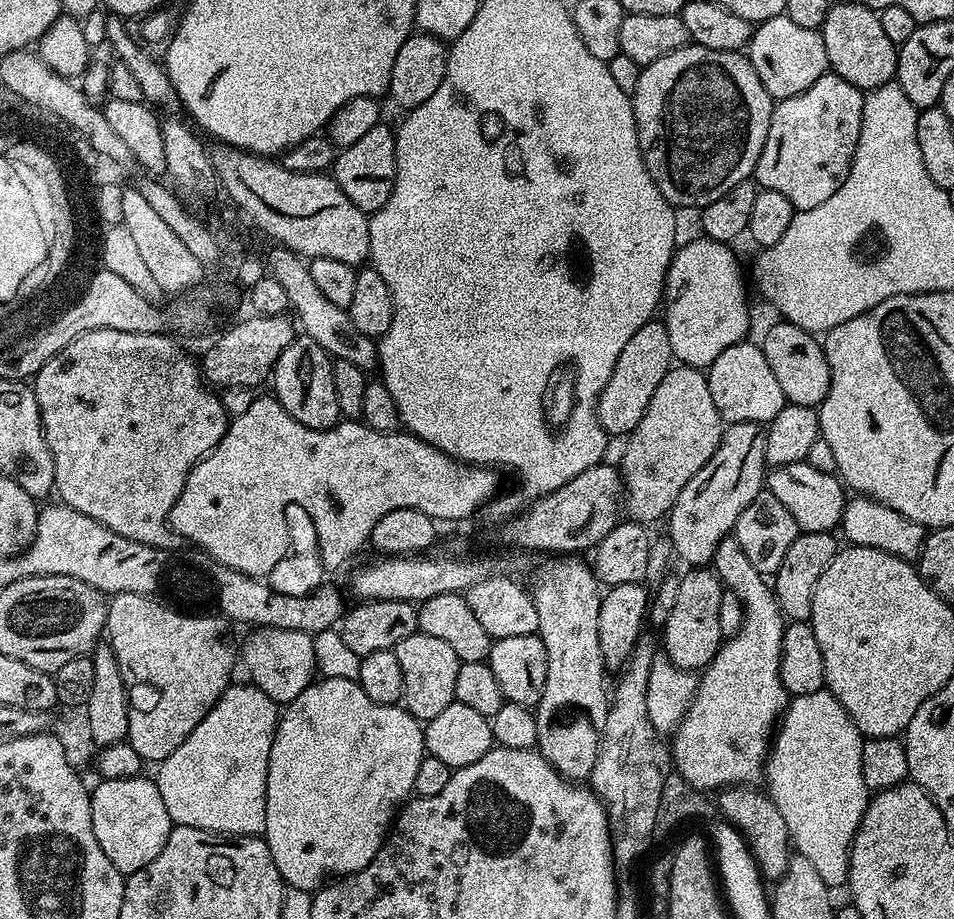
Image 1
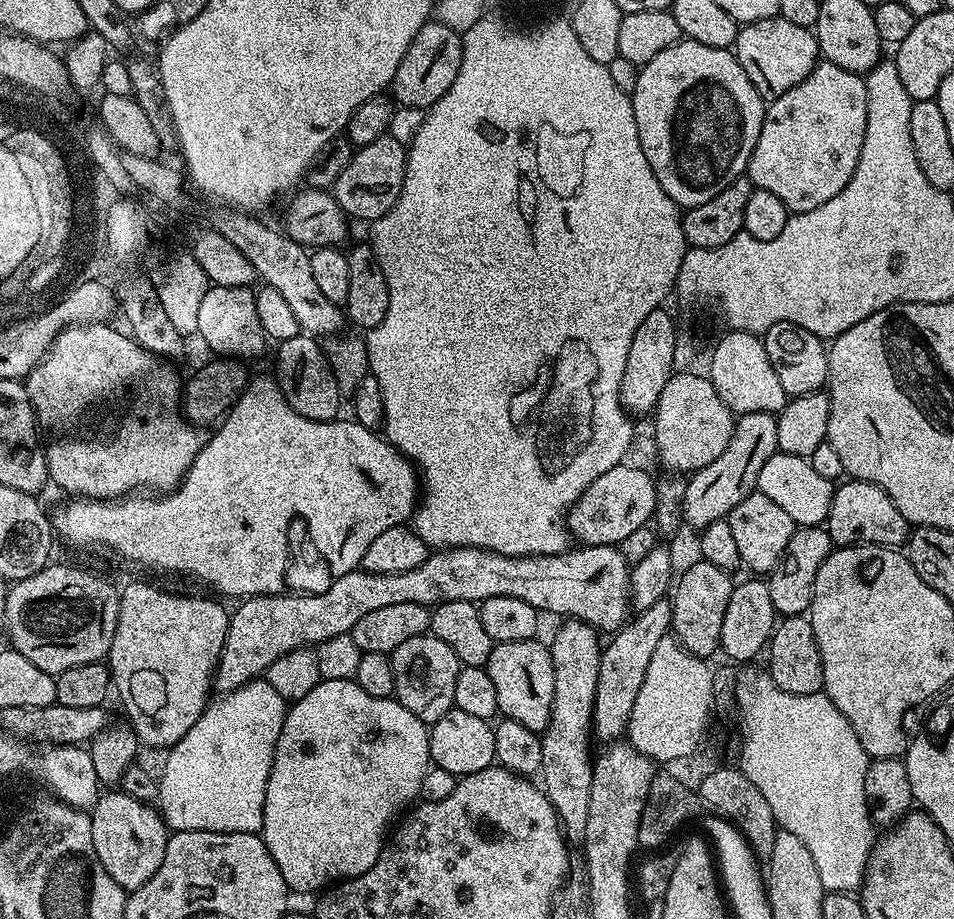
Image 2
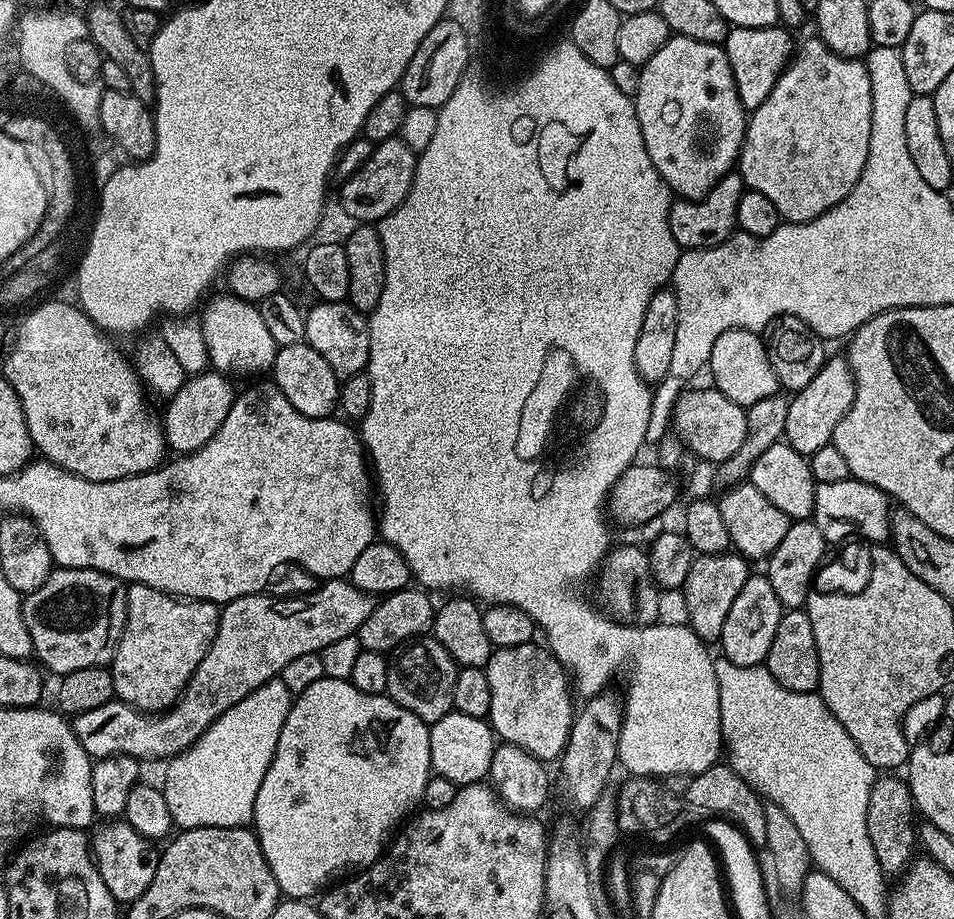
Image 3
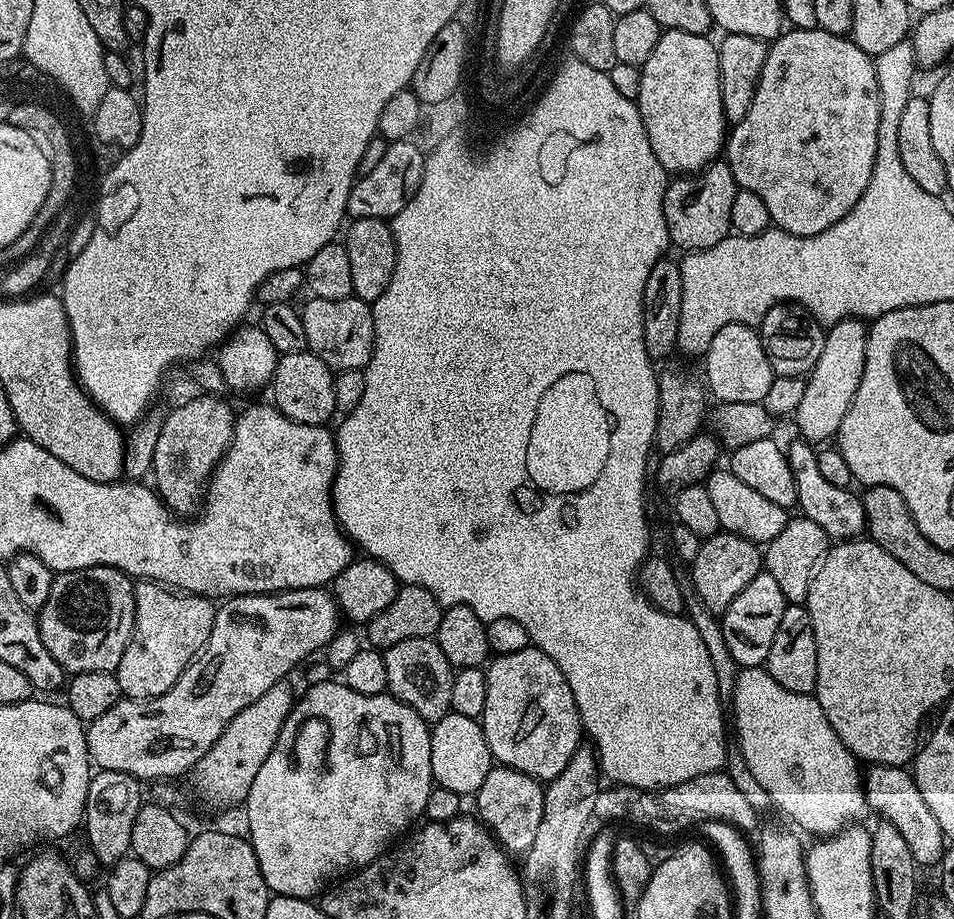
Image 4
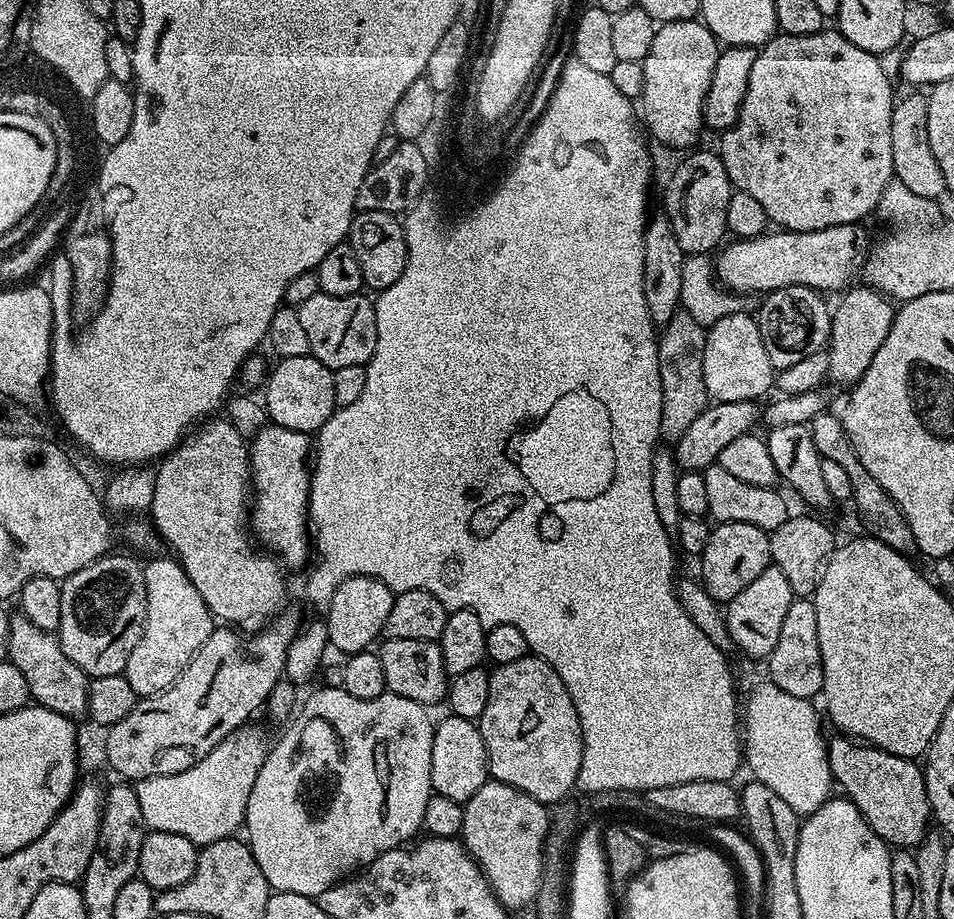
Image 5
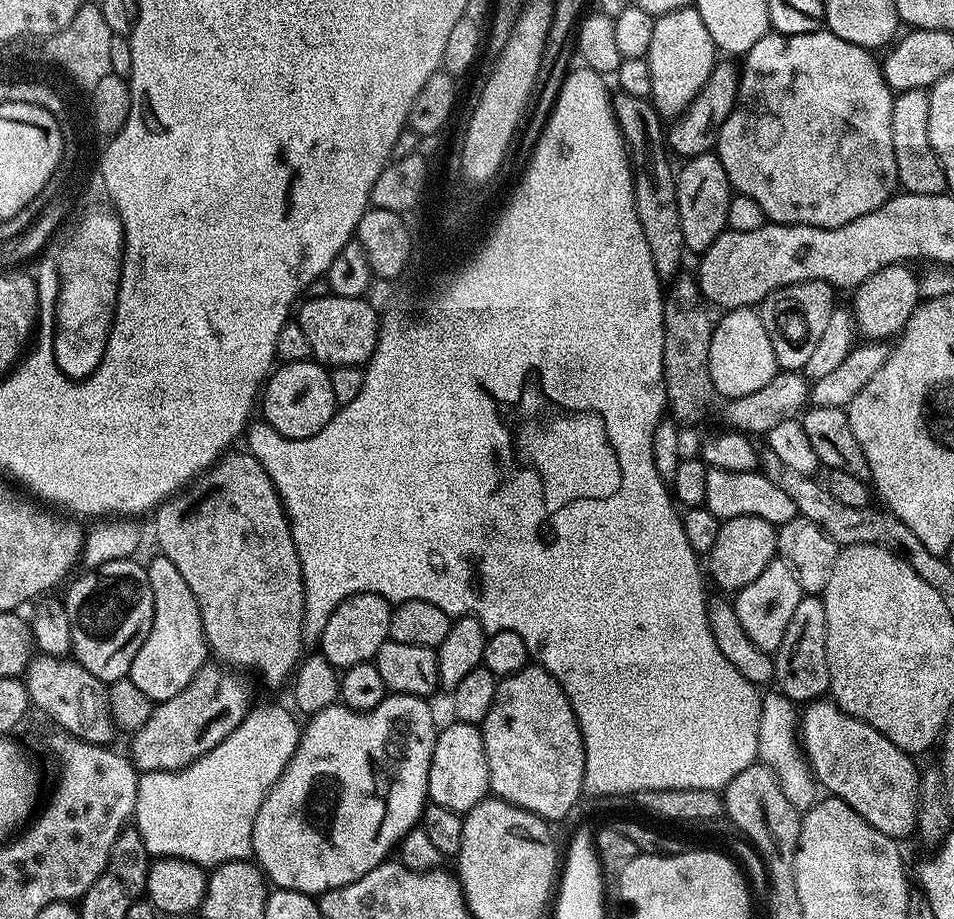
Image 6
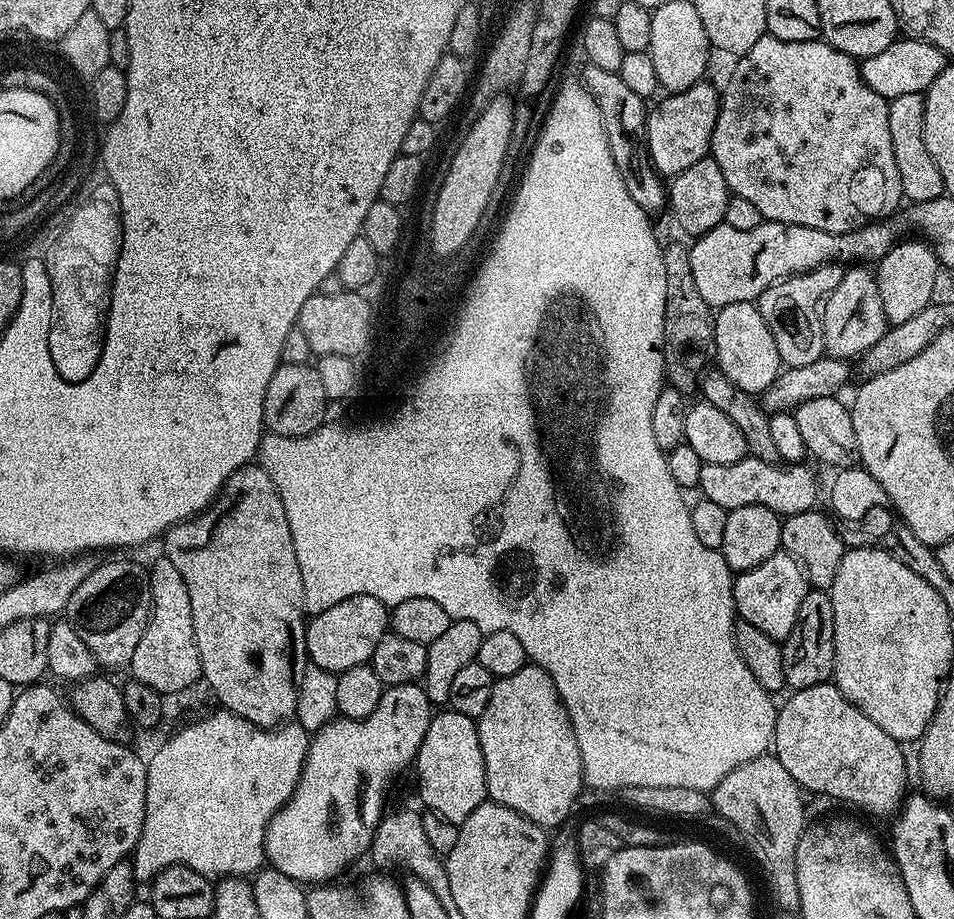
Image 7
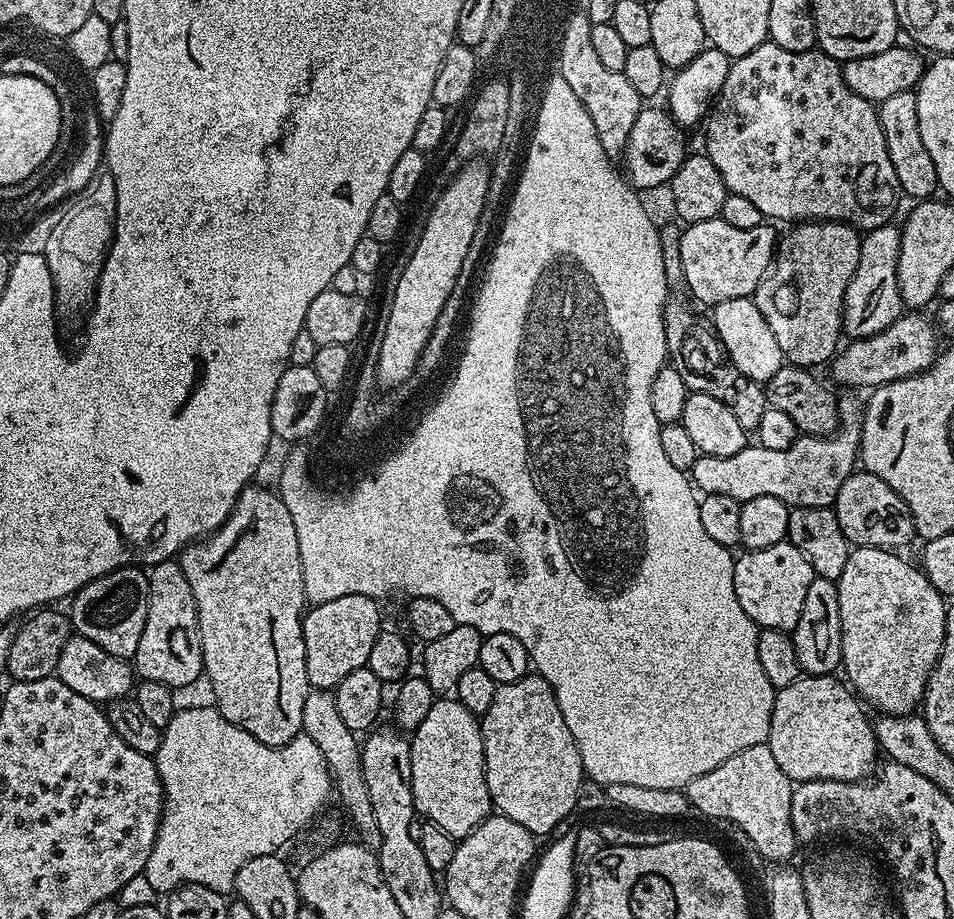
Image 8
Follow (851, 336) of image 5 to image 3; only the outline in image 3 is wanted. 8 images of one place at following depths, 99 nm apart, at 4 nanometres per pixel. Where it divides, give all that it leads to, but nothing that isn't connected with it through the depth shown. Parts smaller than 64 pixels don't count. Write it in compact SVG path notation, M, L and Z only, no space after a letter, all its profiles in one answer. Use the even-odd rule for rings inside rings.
M829 355L822 370L814 374L814 379L789 399L784 440L791 448L798 450L798 454L806 457L812 456L814 450L822 450L822 446L831 444L834 430L838 430L838 422L842 422L842 418L850 410L855 393L854 374L847 359L843 355Z

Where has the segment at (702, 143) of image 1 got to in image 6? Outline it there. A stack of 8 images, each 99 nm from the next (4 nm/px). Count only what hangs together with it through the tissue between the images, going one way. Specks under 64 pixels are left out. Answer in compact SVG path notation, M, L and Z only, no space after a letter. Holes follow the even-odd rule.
M694 6L667 12L655 17L655 21L646 57L652 87L650 99L661 117L675 118L687 108L698 90L706 86L706 78L710 78L718 63L718 49L710 38L710 30L706 30L706 22L702 22Z

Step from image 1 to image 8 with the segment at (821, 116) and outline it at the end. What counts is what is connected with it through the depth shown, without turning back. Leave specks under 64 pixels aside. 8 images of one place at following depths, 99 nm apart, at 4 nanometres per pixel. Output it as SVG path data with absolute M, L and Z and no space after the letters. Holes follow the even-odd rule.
M765 42L750 54L735 57L703 128L703 151L722 174L729 193L754 202L769 221L839 220L857 230L867 230L889 223L902 201L898 174L894 174L890 150L882 138L877 105L858 98L846 86L841 61L825 52L791 52Z

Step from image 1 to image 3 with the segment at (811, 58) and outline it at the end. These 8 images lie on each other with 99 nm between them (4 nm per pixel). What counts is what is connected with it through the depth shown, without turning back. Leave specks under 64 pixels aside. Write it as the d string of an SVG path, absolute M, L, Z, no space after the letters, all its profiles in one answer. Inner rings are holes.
M783 26L770 28L737 28L729 27L728 36L722 45L726 58L730 62L730 70L734 76L734 86L738 90L738 98L745 110L762 106L774 88L774 82L784 72L794 51L793 33Z

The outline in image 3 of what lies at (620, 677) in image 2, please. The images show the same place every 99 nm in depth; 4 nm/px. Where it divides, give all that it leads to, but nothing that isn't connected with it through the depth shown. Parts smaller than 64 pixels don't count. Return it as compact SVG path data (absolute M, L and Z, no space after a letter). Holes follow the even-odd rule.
M608 694L592 696L583 701L584 705L579 705L572 721L570 738L564 747L564 753L560 755L558 767L560 767L560 788L564 791L564 796L576 808L587 810L593 808L598 802L598 798L605 795L608 779L612 776L612 771L618 768L618 738L620 737L620 727L624 721L624 714L619 703L616 704L608 697Z

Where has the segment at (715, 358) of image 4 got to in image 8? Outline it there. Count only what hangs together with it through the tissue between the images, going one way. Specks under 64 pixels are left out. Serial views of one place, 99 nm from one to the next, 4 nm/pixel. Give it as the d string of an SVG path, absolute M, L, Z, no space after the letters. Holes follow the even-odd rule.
M743 296L742 298L730 298L730 302L722 302L711 309L712 322L715 339L718 344L724 347L727 363L739 370L747 380L757 380L767 382L778 374L780 368L785 367L786 361L782 350L778 346L778 341L774 339L774 330L770 330L770 325L766 323L766 318L762 318L762 310L758 310L755 299Z

